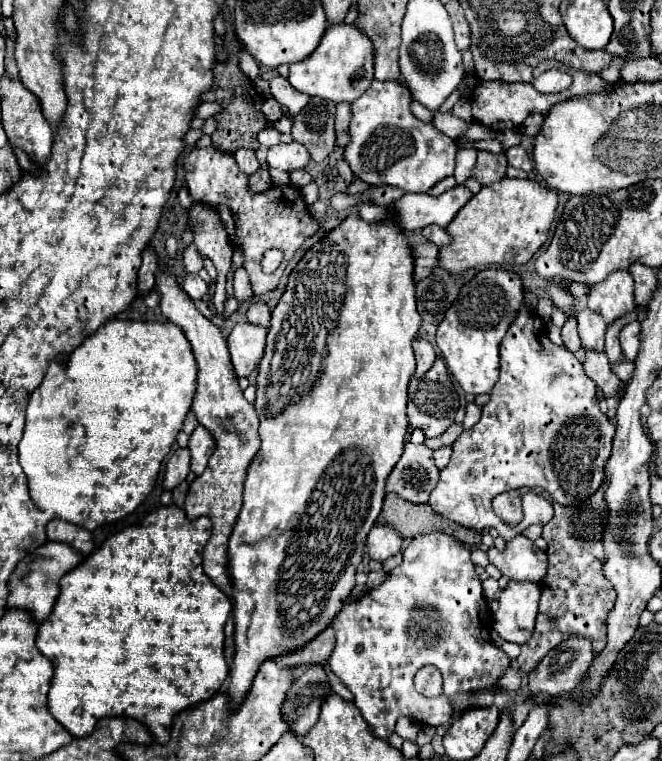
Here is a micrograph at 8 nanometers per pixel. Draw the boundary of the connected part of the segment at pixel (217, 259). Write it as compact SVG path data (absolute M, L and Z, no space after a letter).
M192 206L188 212L188 222L190 226L194 226L194 244L198 246L198 252L206 254L218 270L218 278L214 280L212 304L216 312L222 314L226 300L226 276L232 266L234 246L218 212L212 206Z

